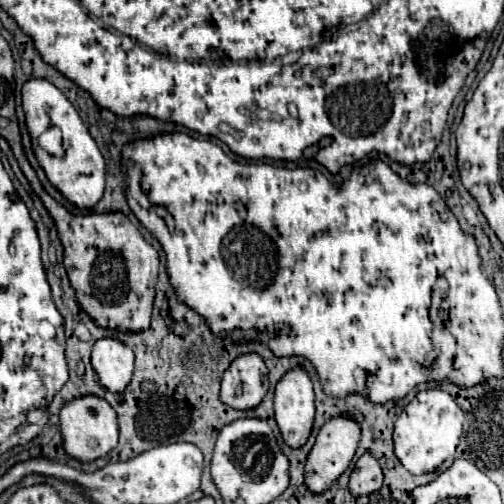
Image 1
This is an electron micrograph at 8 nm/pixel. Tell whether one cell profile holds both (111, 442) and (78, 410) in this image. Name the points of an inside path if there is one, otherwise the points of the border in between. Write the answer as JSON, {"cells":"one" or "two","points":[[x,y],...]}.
{"cells":"one","points":[[94,429]]}

